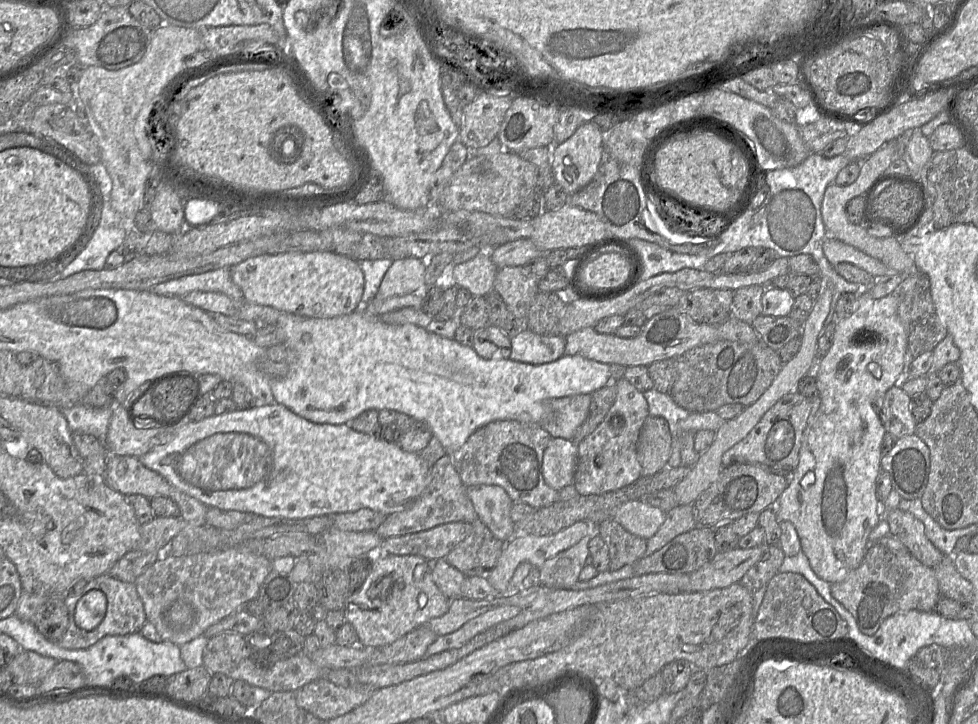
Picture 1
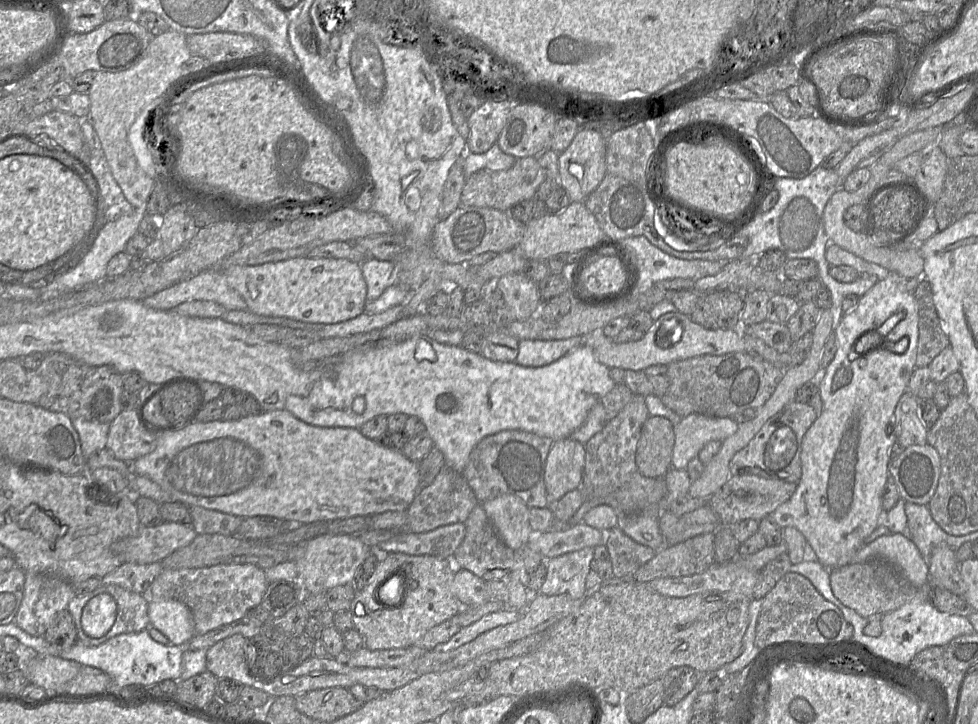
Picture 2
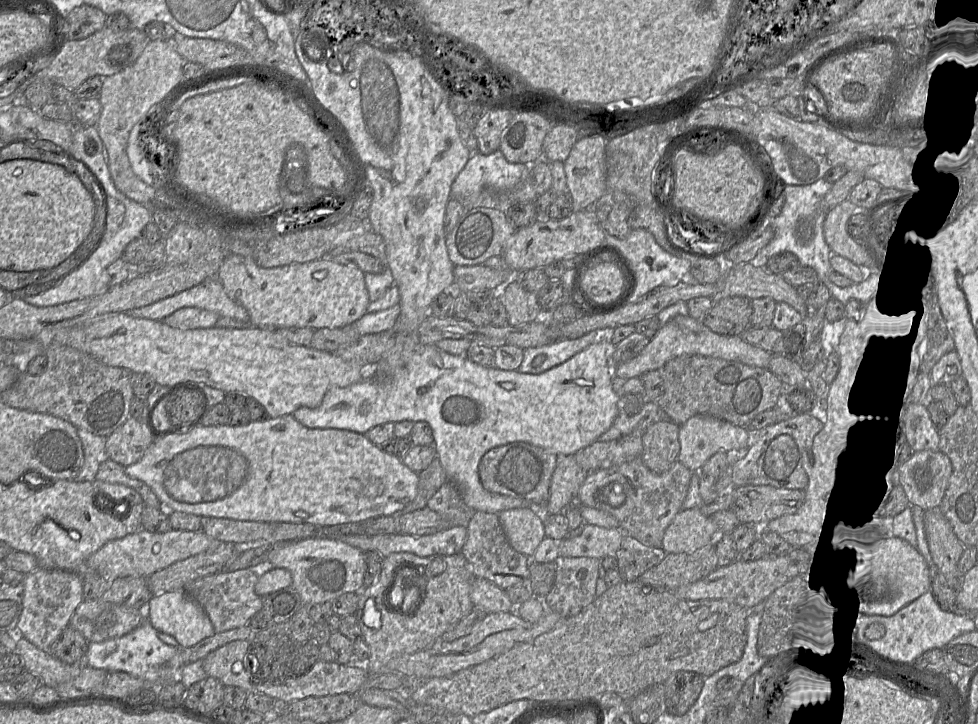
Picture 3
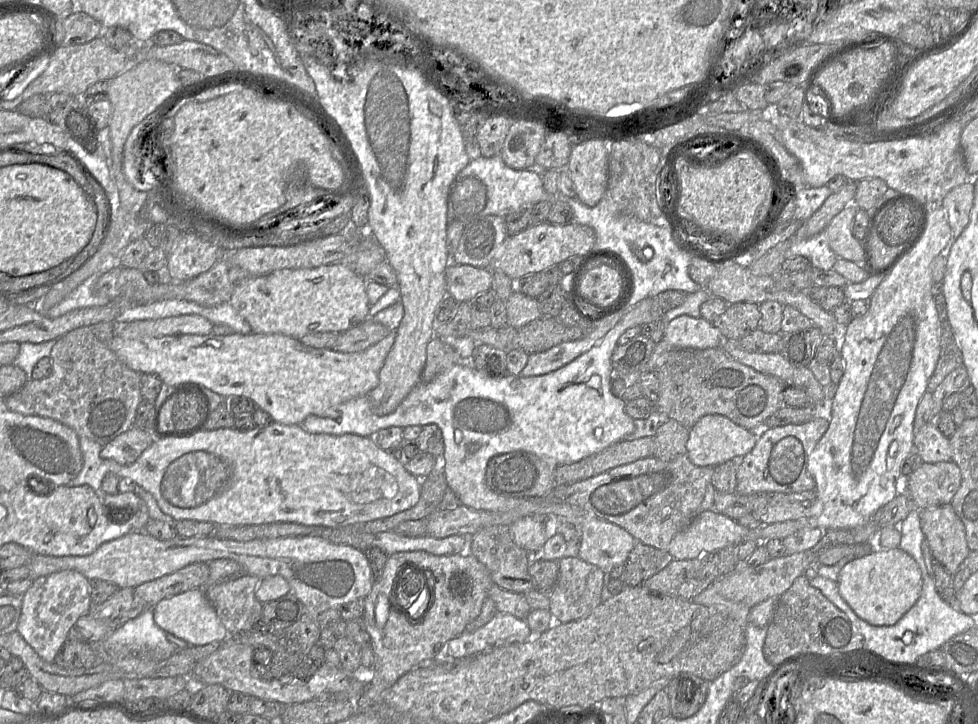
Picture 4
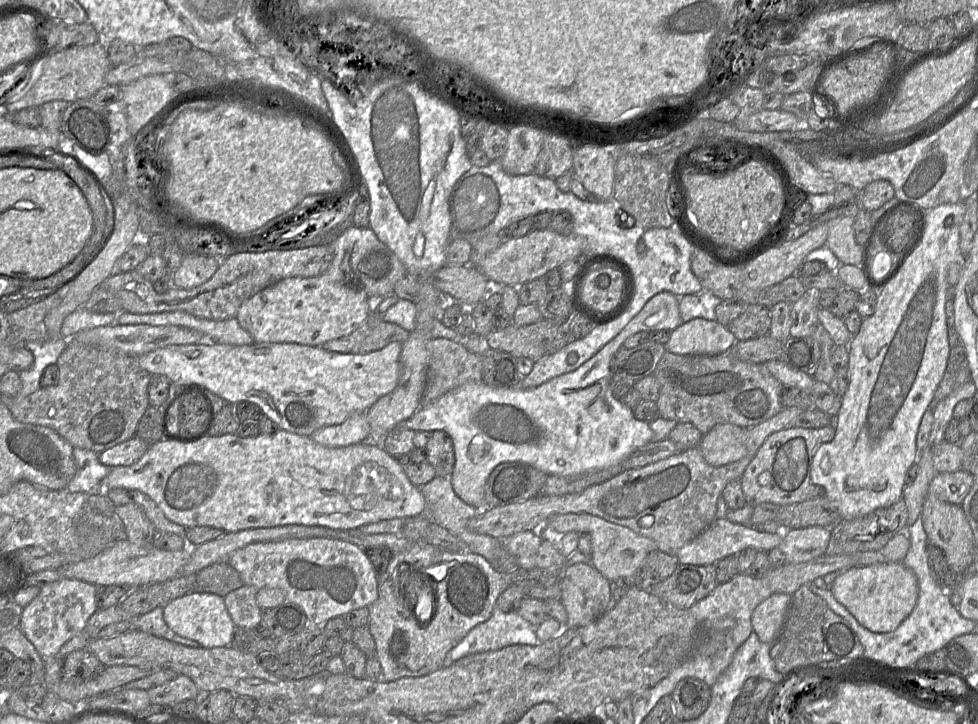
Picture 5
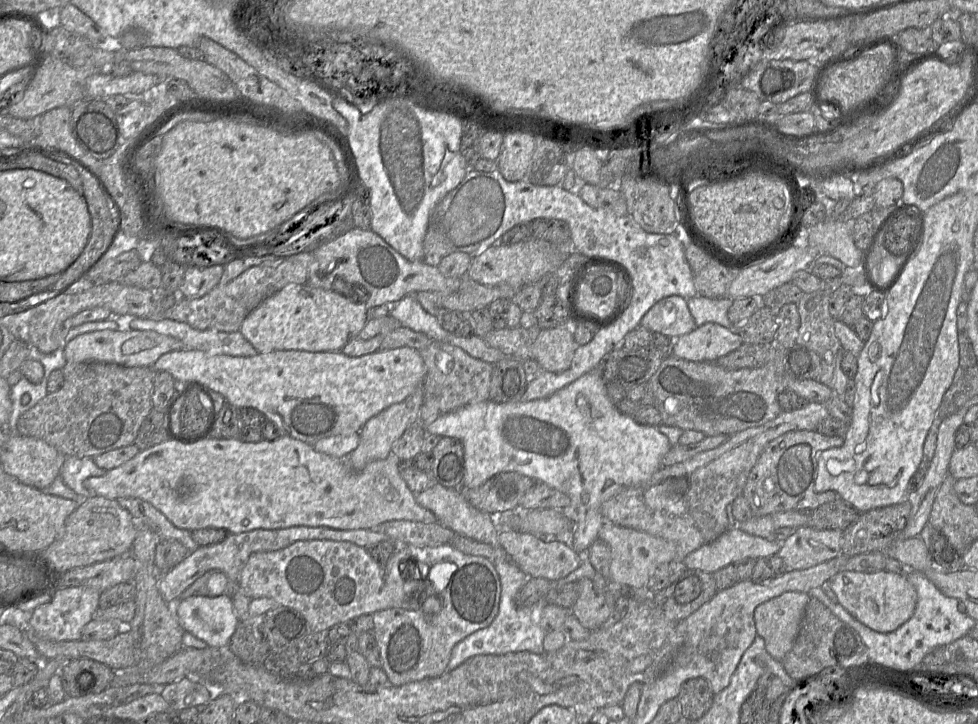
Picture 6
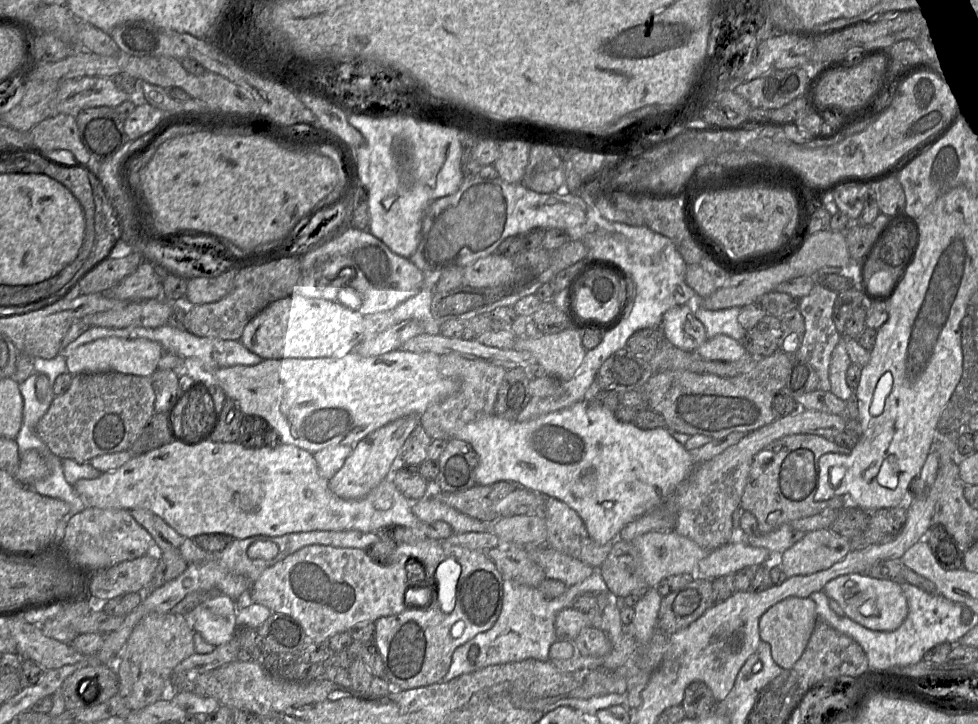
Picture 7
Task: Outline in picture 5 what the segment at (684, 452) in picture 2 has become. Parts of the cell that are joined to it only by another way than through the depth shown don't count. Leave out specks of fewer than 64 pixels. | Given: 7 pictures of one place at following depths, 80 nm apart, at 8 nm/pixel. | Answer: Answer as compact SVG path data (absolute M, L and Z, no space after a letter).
M717 424L704 434L697 448L705 461L714 467L741 460L747 455L744 428L734 424Z

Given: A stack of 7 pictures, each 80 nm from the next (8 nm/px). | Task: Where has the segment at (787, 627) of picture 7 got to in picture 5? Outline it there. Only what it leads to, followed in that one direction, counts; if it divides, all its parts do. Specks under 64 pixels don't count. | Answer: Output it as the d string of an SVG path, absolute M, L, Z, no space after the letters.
M774 593L754 609L751 624L762 642L771 645L779 637L790 602L790 594Z

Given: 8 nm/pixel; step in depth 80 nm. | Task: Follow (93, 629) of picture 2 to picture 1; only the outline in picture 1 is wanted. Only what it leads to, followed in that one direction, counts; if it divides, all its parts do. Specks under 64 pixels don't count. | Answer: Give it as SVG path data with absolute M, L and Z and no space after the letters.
M93 590L84 594L76 605L75 621L82 630L95 629L104 619L107 598L102 591Z

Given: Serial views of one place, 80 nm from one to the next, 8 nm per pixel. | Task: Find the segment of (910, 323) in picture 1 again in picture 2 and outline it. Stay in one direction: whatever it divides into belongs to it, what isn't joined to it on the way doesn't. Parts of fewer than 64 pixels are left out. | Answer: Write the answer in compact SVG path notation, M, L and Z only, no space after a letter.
M922 277L918 280L913 296L919 308L916 368L928 367L942 350L950 346L950 343L948 336L941 328L928 280Z

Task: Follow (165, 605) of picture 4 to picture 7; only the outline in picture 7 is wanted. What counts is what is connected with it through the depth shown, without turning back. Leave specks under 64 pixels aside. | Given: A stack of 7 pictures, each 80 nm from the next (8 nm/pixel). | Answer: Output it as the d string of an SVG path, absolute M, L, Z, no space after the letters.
M220 595L200 603L187 618L195 633L217 647L234 638L237 615L235 601L227 595Z

